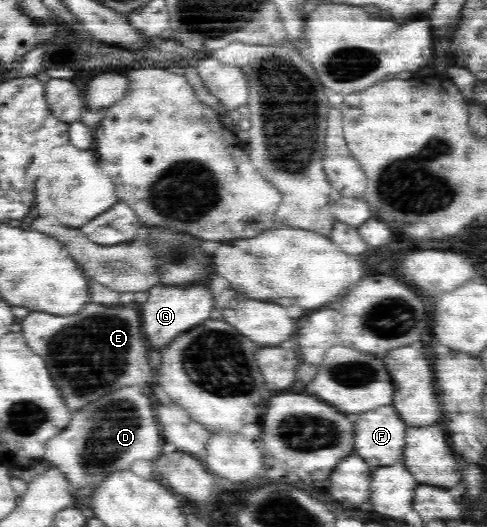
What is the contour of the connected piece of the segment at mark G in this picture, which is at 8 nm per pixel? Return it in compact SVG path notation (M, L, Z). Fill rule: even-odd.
M155 285L148 289L149 297L143 306L143 331L149 337L151 347L161 349L167 343L175 341L179 334L190 330L211 318L211 311L215 305L215 298L211 290L203 289L203 285L191 285L191 287L180 287Z

